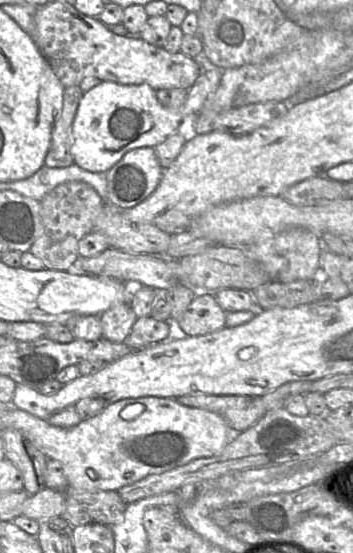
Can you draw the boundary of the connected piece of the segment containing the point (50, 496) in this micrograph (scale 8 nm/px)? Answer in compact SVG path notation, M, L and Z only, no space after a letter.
M45 487L35 495L29 495L23 504L21 515L37 521L61 516L65 501L65 494Z

